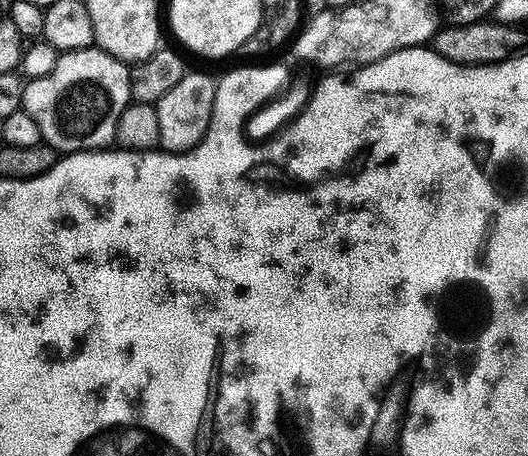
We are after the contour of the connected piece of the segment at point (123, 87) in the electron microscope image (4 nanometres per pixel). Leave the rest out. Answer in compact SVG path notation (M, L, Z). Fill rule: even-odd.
M98 47L61 53L50 75L31 78L24 85L24 93L20 97L26 115L38 123L43 144L54 146L64 155L109 148L116 139L118 119L131 101L132 79L129 66Z

